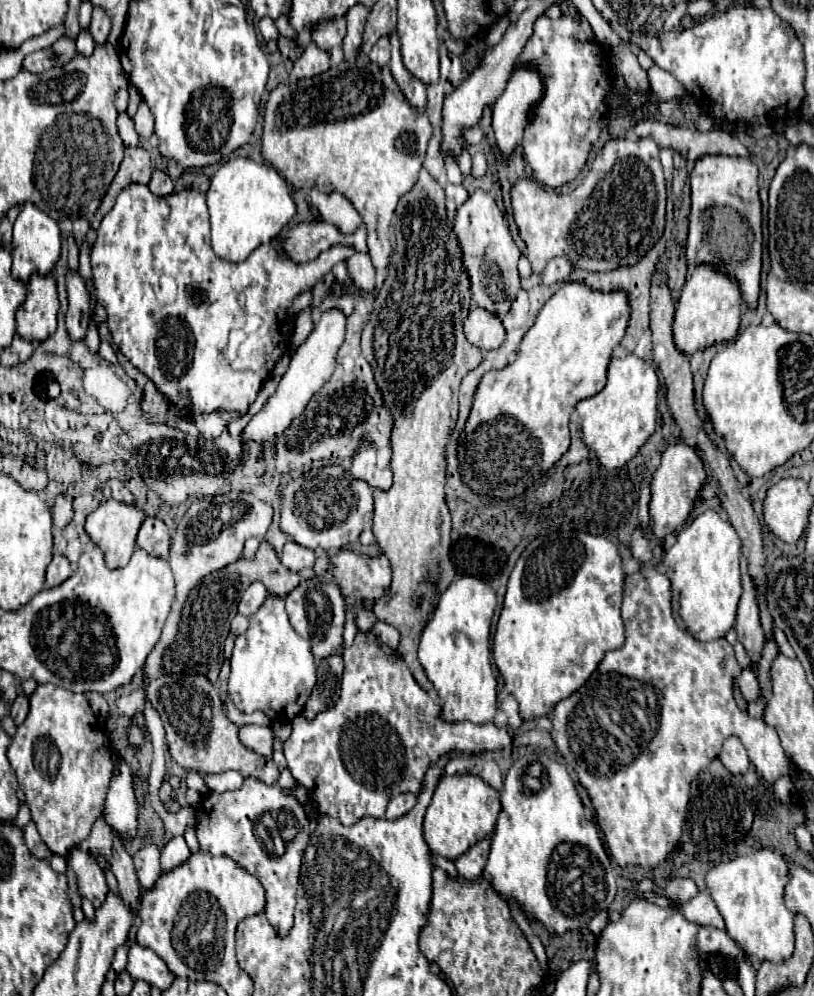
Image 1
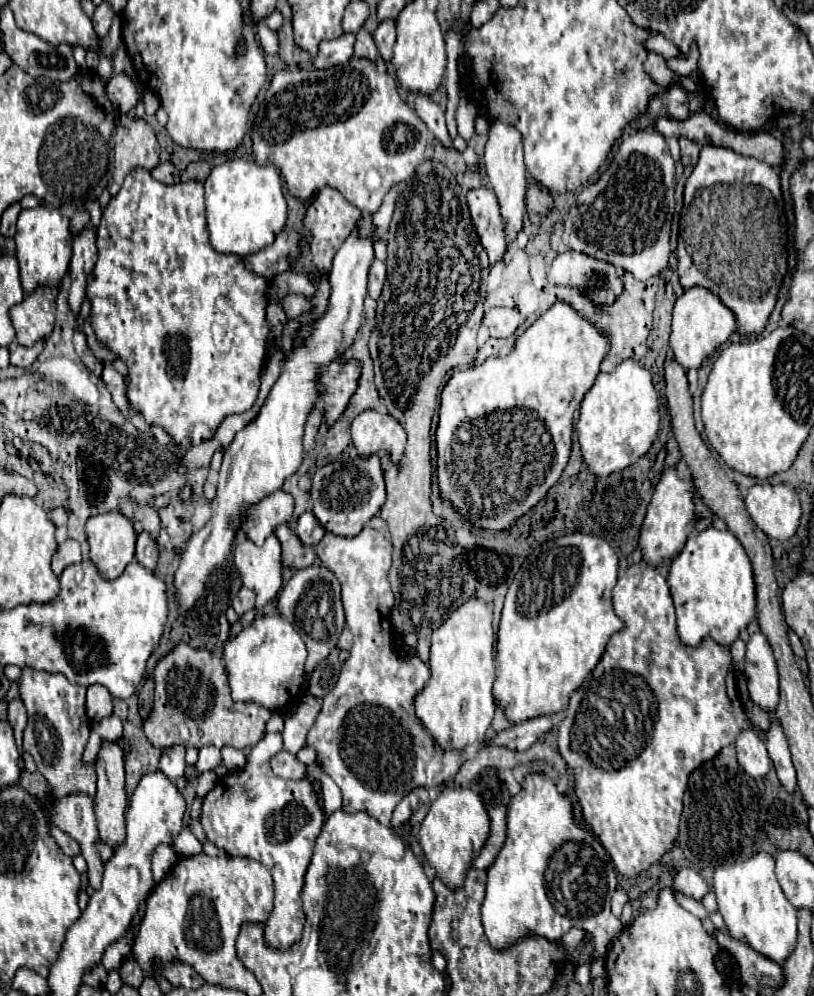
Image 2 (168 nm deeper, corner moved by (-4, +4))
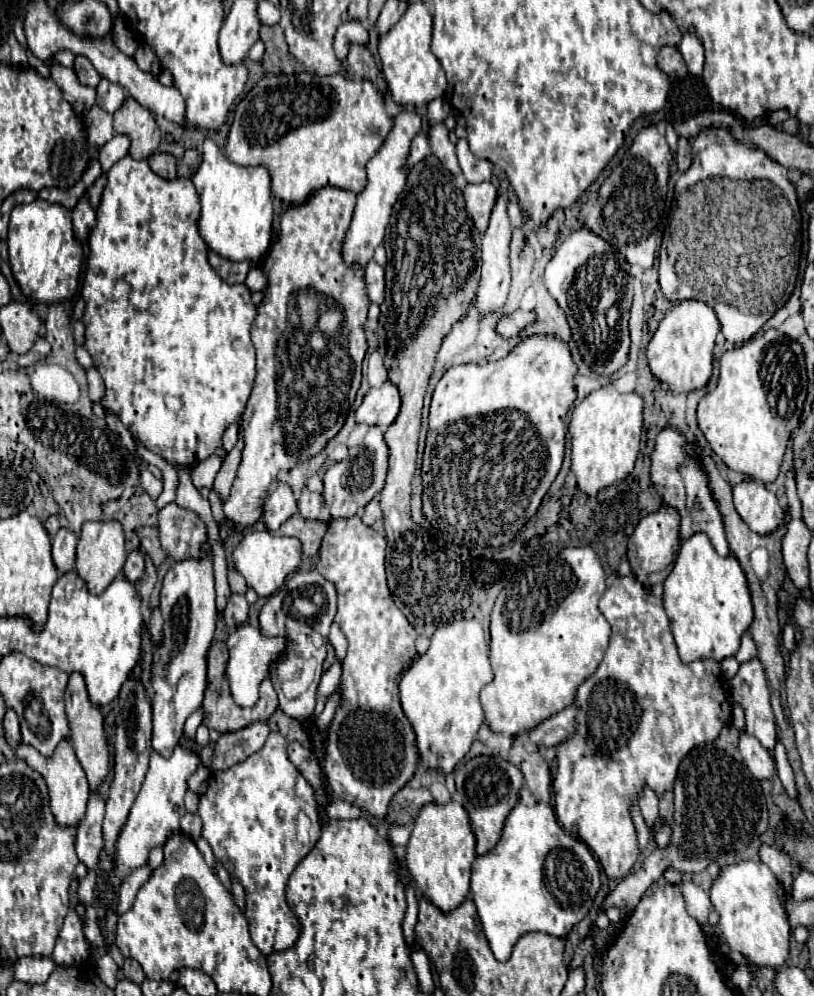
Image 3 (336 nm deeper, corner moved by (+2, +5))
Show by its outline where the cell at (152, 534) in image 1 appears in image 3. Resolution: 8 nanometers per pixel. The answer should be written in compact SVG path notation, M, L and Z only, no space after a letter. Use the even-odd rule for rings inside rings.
M131 550L129 556L127 556L127 562L123 566L123 576L127 580L133 580L133 584L135 584L135 582L141 580L143 570L145 570L145 560L143 560L141 552L139 550Z

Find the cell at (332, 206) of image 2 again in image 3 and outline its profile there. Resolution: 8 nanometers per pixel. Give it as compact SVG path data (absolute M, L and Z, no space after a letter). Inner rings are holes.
M321 188L317 190L307 202L299 204L299 206L289 206L283 216L281 216L281 232L277 242L271 246L271 252L263 264L263 274L267 276L267 288L263 290L263 300L257 306L257 318L253 322L251 328L251 340L253 346L257 350L257 378L253 384L253 392L249 396L249 402L241 414L241 426L243 426L243 456L241 456L241 464L237 470L237 478L233 482L231 488L231 496L223 502L223 512L227 516L229 522L233 522L233 530L235 532L243 532L249 526L253 526L255 522L261 520L261 512L263 512L263 502L269 496L269 486L271 482L277 478L277 474L281 470L291 470L293 466L311 460L313 456L317 456L331 438L337 436L337 432L343 428L345 418L351 410L351 404L355 402L355 394L359 390L361 384L361 364L363 364L363 356L367 352L367 336L365 336L365 320L367 320L367 308L369 308L369 296L365 292L365 270L357 264L345 264L343 262L343 240L345 240L345 232L349 228L349 222L353 218L353 208L355 208L355 192L343 190L343 188Z

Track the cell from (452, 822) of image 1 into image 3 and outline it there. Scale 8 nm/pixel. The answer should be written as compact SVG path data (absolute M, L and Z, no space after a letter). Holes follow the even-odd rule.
M459 802L445 806L425 804L421 808L407 842L405 868L421 894L441 912L451 912L469 896L469 876L475 856L475 836L469 826L469 816Z

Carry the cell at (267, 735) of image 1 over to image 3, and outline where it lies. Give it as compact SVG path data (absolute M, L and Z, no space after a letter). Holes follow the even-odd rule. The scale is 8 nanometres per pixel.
M271 732L263 748L245 762L227 770L215 770L209 778L209 790L199 800L199 816L203 820L203 838L211 844L217 860L229 876L237 878L245 888L245 916L255 946L265 956L291 948L299 938L301 924L285 900L285 888L299 860L305 858L319 840L321 818L313 788L287 756L287 740L279 732Z

